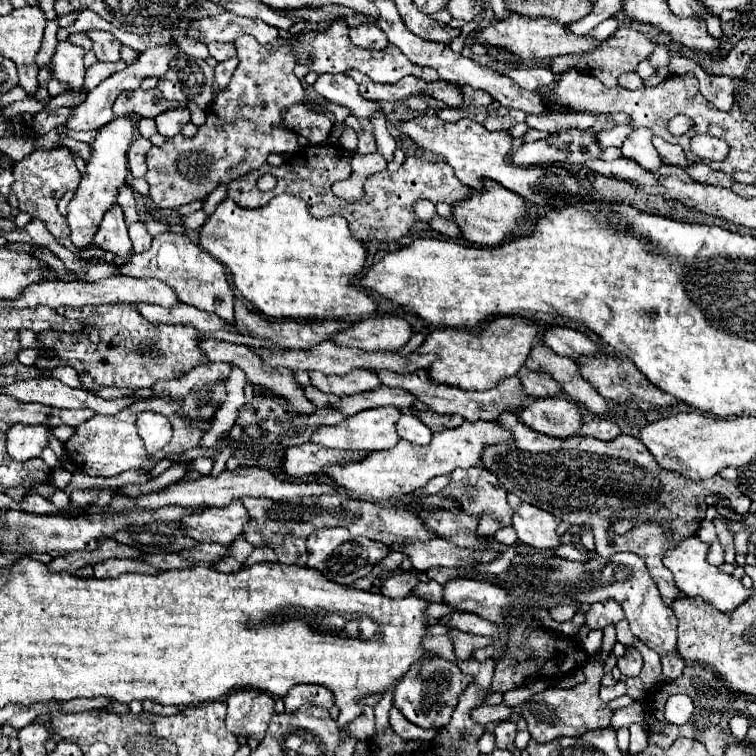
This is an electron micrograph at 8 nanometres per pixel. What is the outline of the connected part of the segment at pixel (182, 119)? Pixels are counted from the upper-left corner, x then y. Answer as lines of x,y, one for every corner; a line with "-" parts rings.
177,107
177,109
169,109
169,111
161,113
161,115
157,115
157,117
155,117
155,123
157,123
157,131
159,131
163,137
171,139
171,137
175,137
175,135
181,133
183,125
185,125
189,119
191,119
189,109
187,109
187,107

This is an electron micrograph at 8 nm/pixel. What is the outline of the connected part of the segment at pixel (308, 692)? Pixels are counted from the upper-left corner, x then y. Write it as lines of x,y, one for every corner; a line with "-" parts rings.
293,687
283,701
287,713
293,713
303,705
317,705
325,709
331,709
335,705
335,699
331,699
331,691
327,691
325,687

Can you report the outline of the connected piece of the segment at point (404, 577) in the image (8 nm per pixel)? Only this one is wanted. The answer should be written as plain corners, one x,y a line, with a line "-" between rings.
407,571
407,573
397,573
389,579
385,579
385,583
381,585
381,593
389,595
391,599
403,599
407,595
413,593
413,587
419,585
419,579
415,573

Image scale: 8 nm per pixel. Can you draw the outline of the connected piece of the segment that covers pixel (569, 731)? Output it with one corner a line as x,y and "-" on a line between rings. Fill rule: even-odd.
607,655
587,659
583,665
585,673
585,683
573,687
573,689
559,689
559,687
549,687
537,695
533,695
529,701
521,705
521,715
529,723
529,733
535,741
539,743
549,743
559,737
581,737
587,731
595,729
605,729
611,725
611,715
613,711
609,709
607,703
601,701
599,689
601,689
601,677
603,677
603,667
605,667

